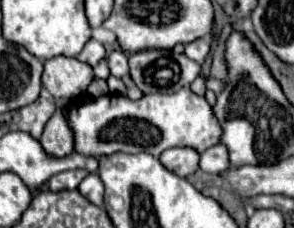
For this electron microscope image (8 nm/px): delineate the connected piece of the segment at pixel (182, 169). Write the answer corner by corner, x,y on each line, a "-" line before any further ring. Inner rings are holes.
174,147
174,149
166,149
166,153
160,155
160,163
172,173
180,177
188,177
194,171
198,171
198,157
200,153
196,149

